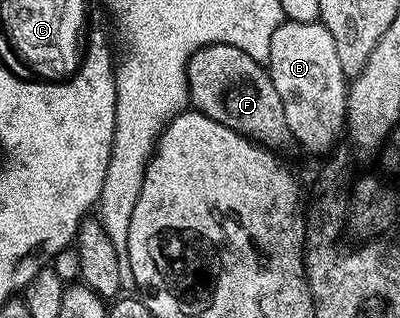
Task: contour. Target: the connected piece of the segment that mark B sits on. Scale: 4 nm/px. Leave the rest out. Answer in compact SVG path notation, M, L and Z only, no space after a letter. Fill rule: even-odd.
M283 20L275 28L275 36L271 36L271 52L267 69L275 84L275 92L279 92L279 100L283 100L283 112L287 116L287 128L293 134L293 142L313 154L328 155L334 149L337 137L342 137L345 130L345 95L347 93L347 76L343 72L343 64L339 64L339 56L335 52L335 40L331 32L321 21L290 22Z

